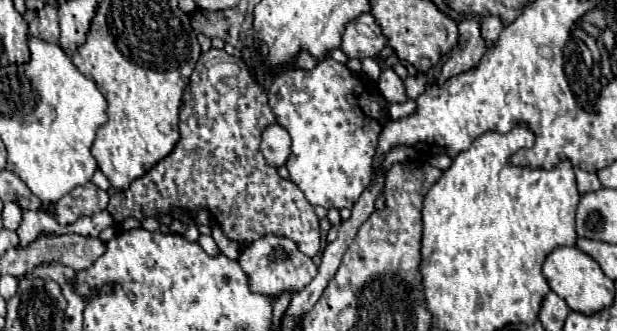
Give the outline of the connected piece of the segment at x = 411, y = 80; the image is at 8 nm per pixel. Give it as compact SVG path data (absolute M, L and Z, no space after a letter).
M425 74L419 76L407 76L405 78L405 90L407 90L407 98L417 98L419 94L423 94L423 90L427 88L429 80Z

